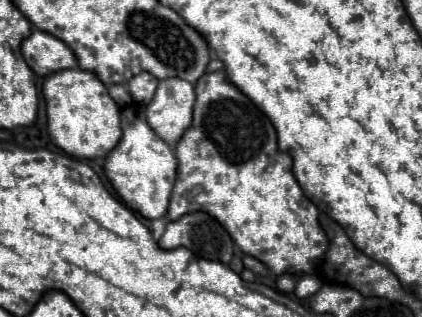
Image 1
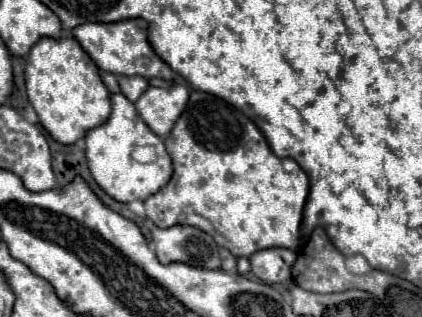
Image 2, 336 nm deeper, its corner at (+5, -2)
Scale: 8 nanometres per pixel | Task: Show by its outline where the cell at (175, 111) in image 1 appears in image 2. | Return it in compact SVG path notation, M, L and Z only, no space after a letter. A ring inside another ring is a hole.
M170 86L170 88L148 88L138 100L136 110L152 132L166 136L178 116L182 114L188 102L188 88Z

